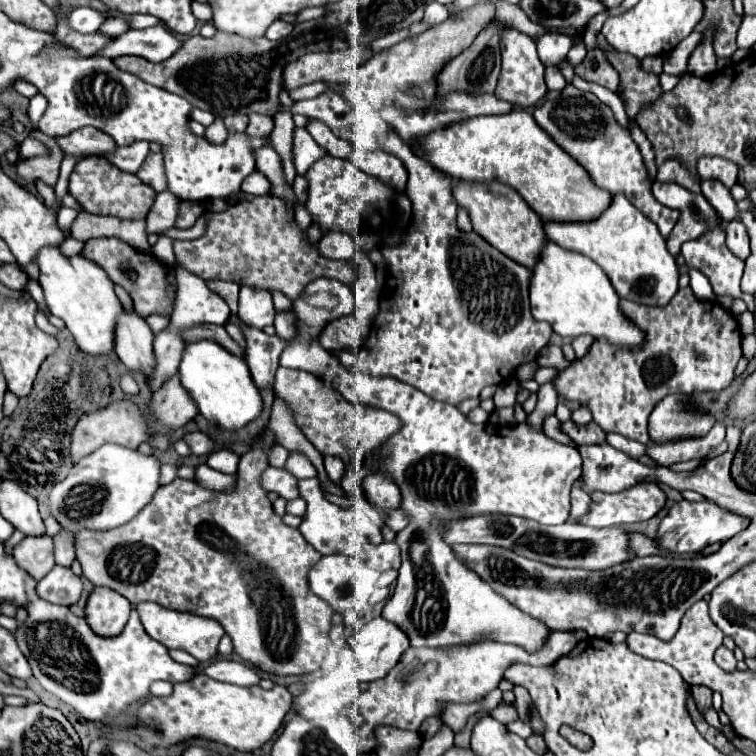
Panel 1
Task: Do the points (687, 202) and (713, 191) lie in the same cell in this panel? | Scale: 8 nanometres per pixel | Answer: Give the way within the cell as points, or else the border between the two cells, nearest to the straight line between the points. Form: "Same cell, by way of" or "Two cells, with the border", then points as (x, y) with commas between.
Two cells, with the border (701, 192), (712, 204), (712, 207), (718, 211), (718, 215), (727, 222)

